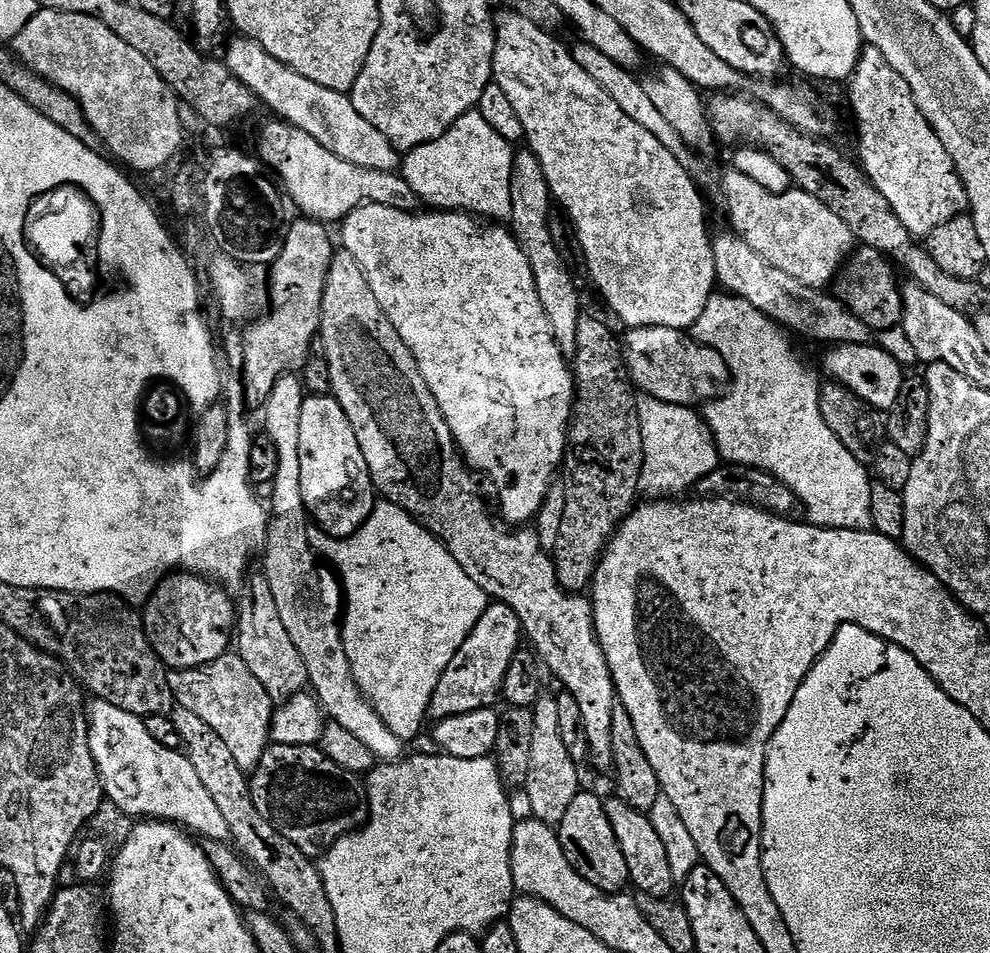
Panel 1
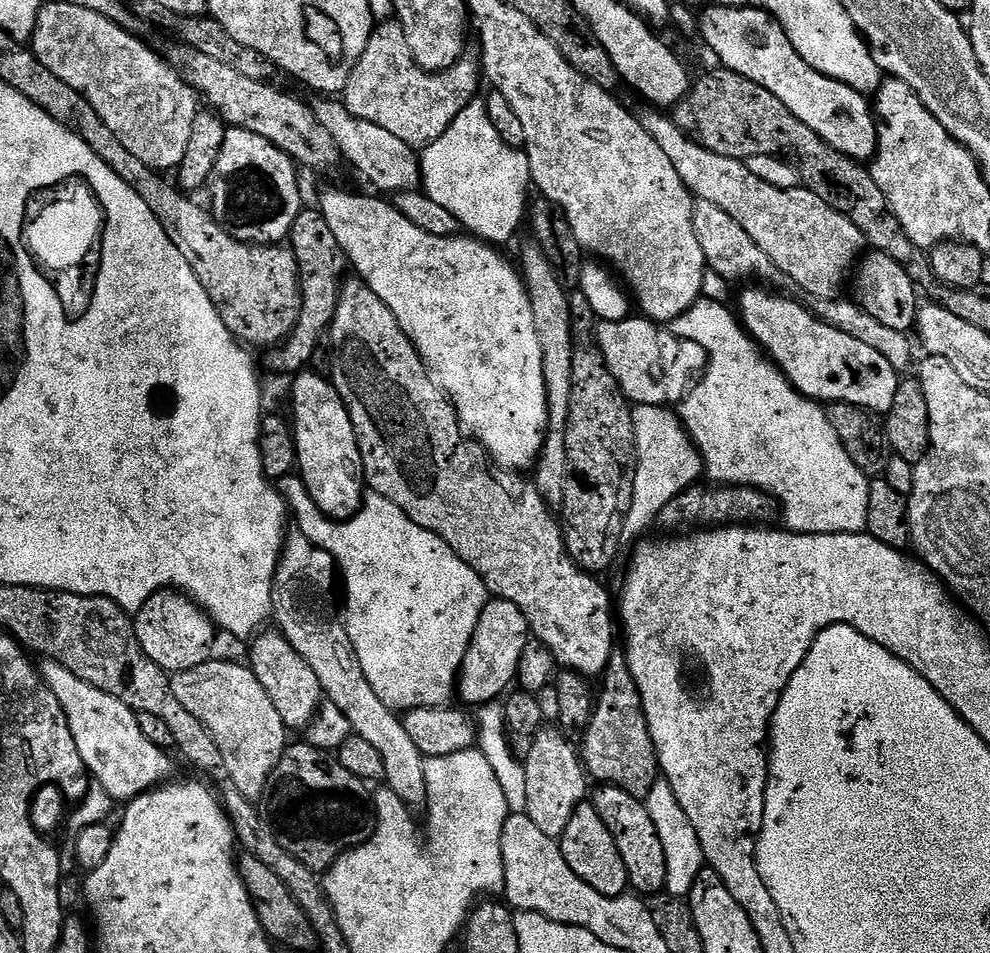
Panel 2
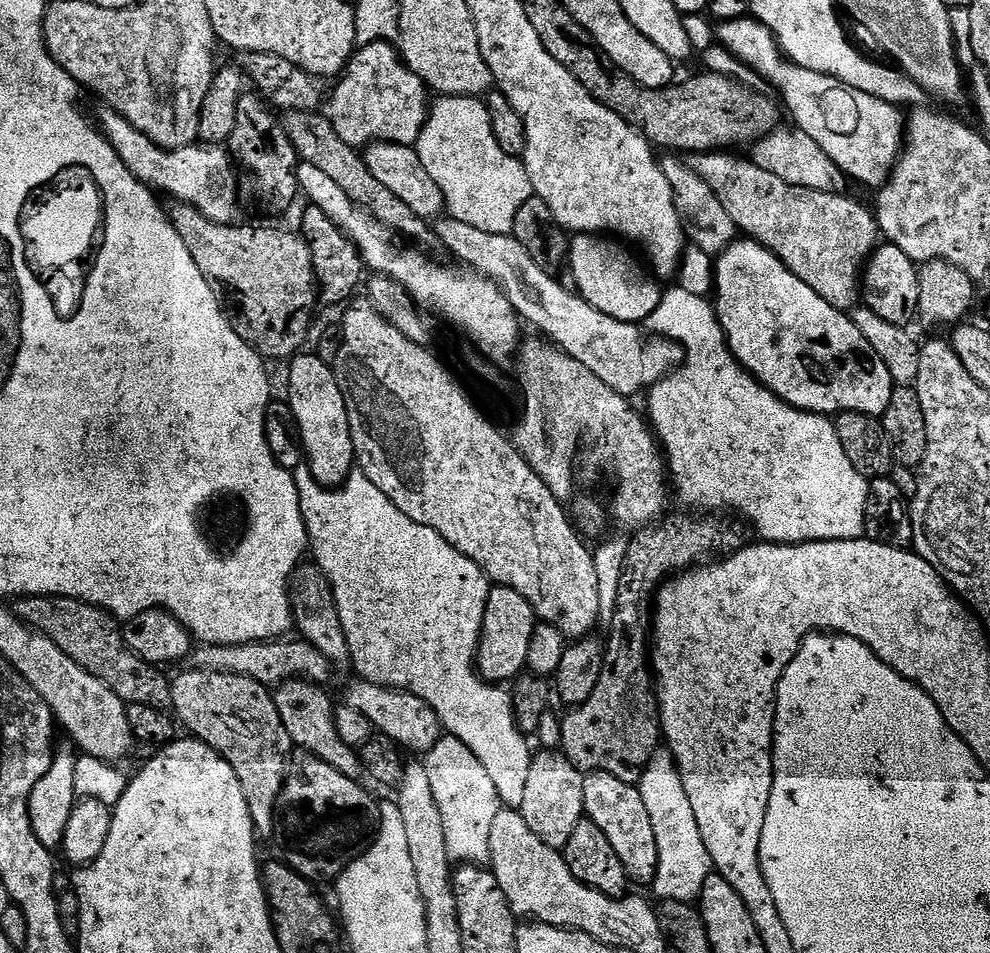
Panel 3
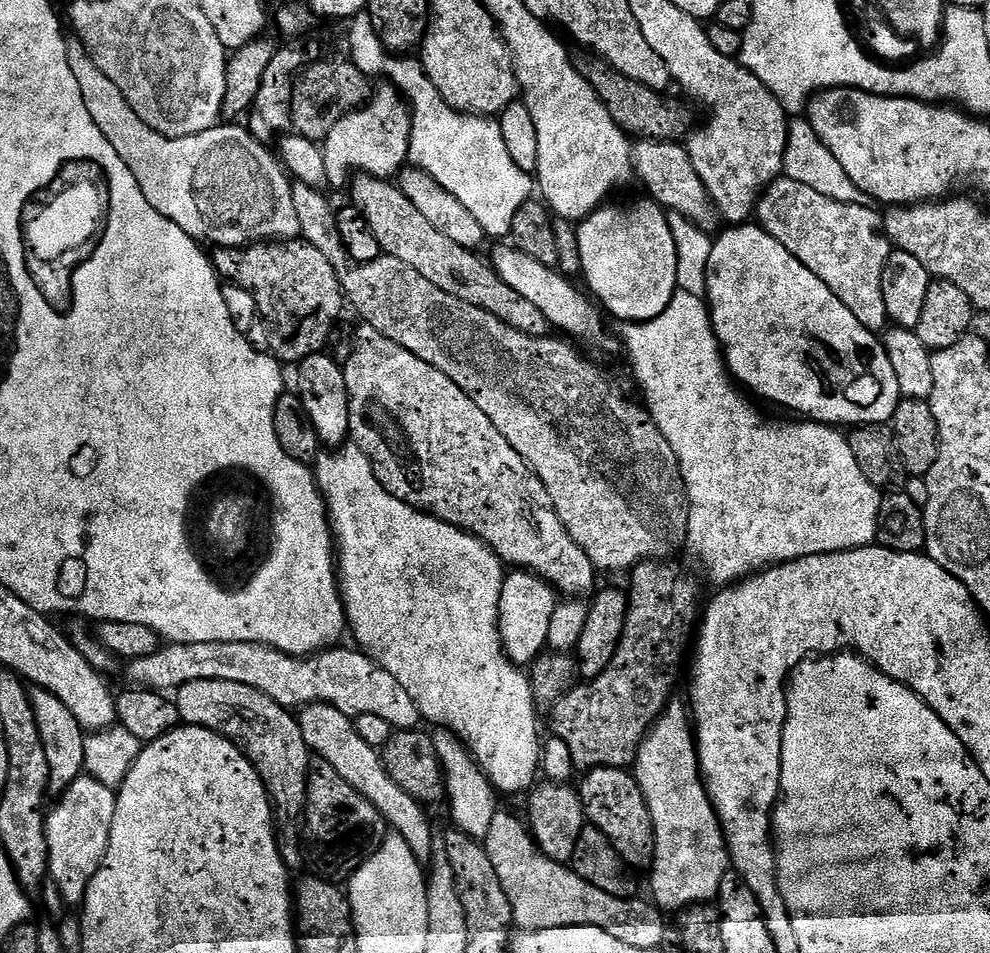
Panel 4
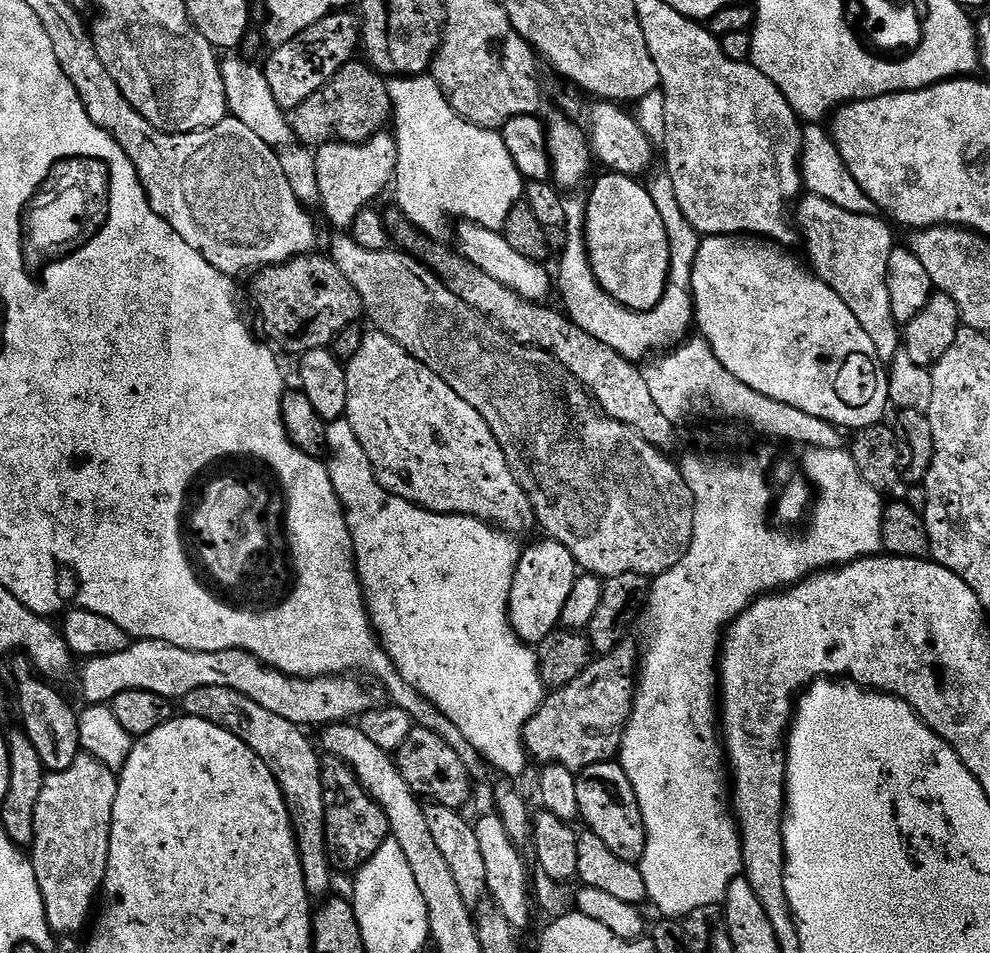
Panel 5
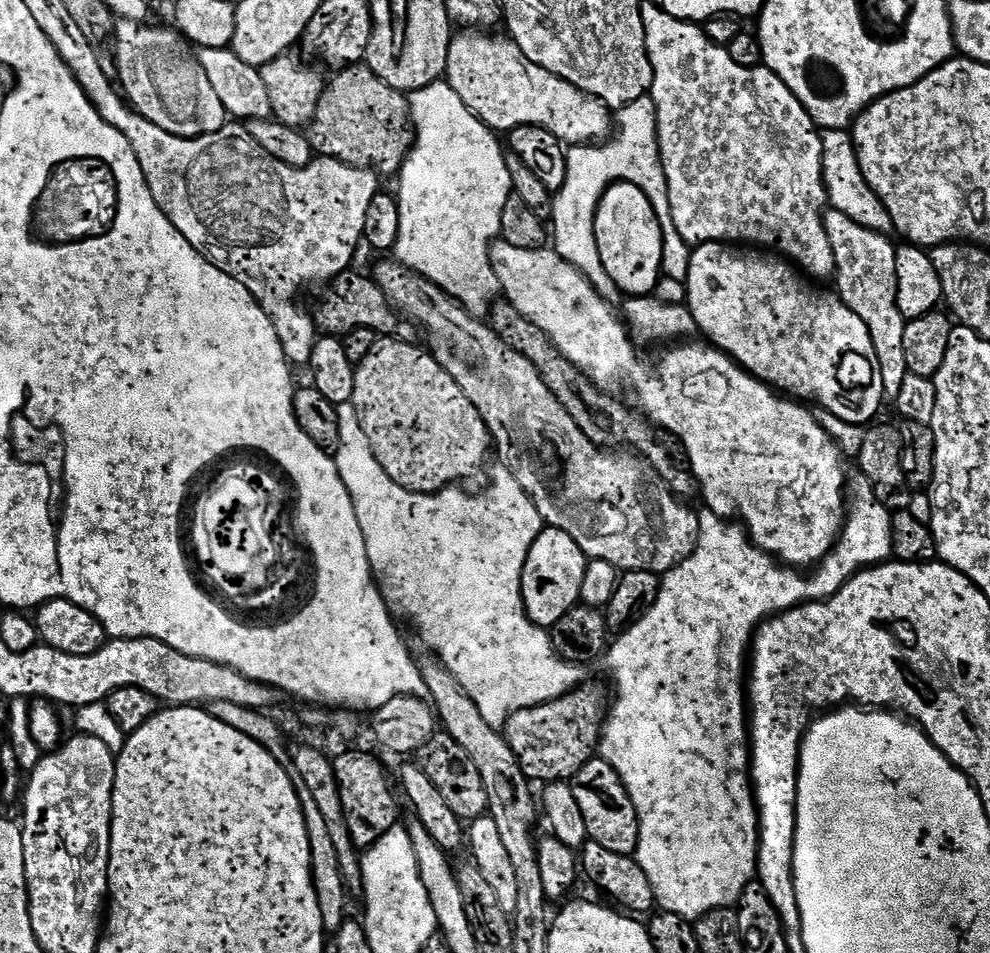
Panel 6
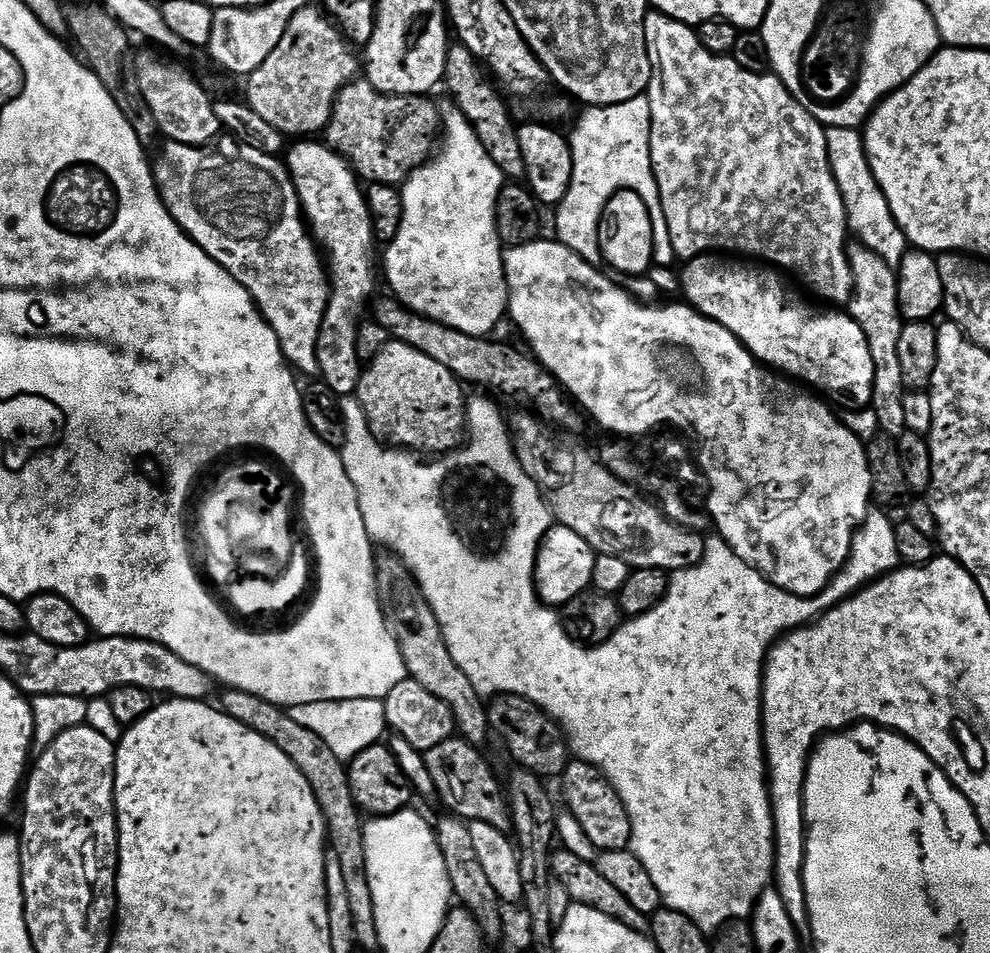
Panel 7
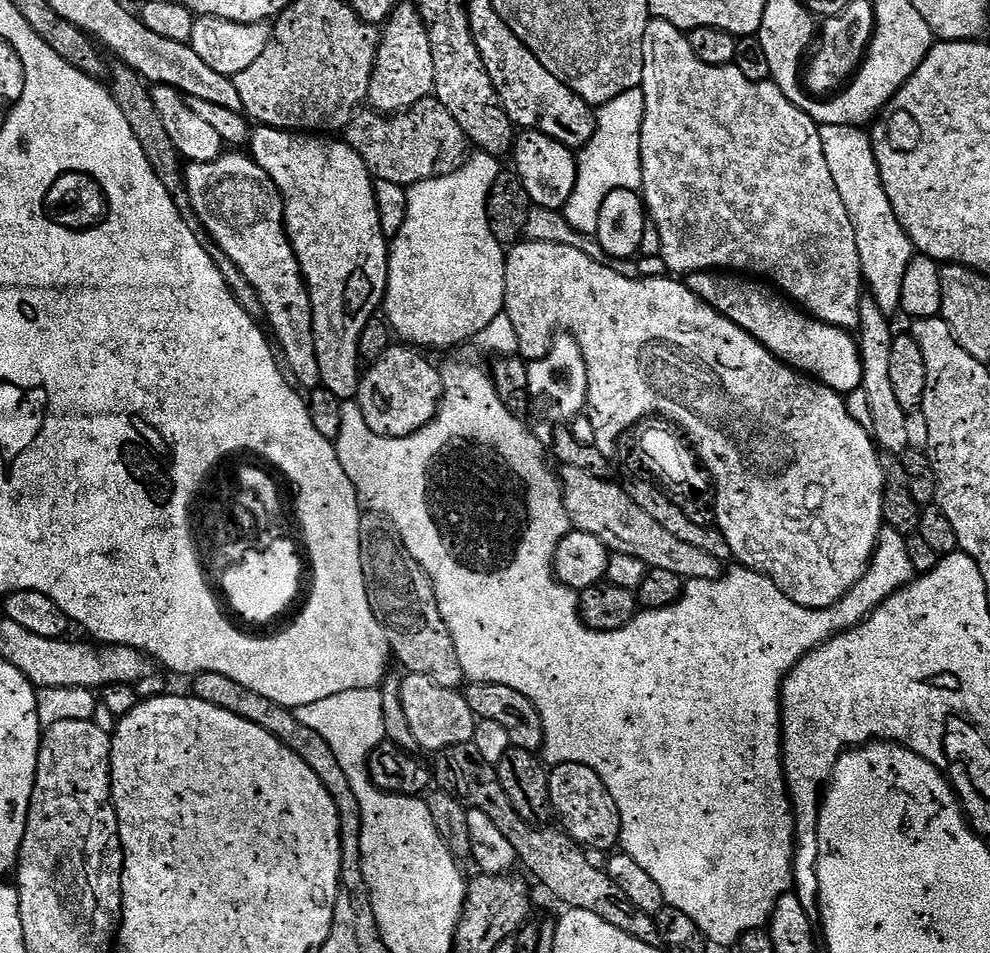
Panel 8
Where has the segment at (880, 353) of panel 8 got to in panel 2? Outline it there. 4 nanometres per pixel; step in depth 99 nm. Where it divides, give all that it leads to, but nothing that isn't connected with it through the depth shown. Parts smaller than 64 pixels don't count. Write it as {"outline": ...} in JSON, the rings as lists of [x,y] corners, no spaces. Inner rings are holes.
{"outline":[[[660,110],[650,111],[639,113],[640,125],[658,142],[666,158],[670,158],[674,170],[678,170],[678,178],[682,178],[696,200],[705,199],[730,214],[758,248],[770,256],[778,270],[794,280],[800,292],[809,292],[809,297],[817,300],[834,300],[841,295],[844,279],[847,276],[849,279],[866,248],[864,236],[850,218],[826,206],[809,188],[778,190],[778,186],[762,182],[762,178],[750,174],[745,161],[722,158],[722,154],[706,150],[685,136],[671,115],[663,116],[665,113]]]}

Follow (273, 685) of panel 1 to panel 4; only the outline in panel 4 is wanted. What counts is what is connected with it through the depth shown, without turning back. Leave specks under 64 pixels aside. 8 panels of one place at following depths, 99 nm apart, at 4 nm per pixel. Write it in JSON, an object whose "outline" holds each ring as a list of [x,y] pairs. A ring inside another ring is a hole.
{"outline":[[[309,704],[307,708],[299,709],[298,726],[309,753],[330,762],[330,766],[334,766],[334,770],[338,770],[338,774],[346,778],[354,790],[358,790],[358,794],[365,796],[376,807],[389,829],[401,836],[406,846],[410,846],[413,856],[427,862],[432,856],[432,824],[424,813],[425,805],[406,794],[406,790],[390,778],[378,749],[370,746],[370,742],[362,742],[357,734],[353,717],[342,714],[342,710],[334,710],[334,706],[329,704]]]}

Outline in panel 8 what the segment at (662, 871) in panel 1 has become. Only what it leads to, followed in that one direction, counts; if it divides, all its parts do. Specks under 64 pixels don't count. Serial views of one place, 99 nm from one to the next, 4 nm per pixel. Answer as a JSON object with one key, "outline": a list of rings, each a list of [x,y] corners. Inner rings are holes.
{"outline":[[[557,764],[548,773],[550,802],[559,827],[585,849],[608,852],[620,842],[620,815],[598,772],[581,764]]]}

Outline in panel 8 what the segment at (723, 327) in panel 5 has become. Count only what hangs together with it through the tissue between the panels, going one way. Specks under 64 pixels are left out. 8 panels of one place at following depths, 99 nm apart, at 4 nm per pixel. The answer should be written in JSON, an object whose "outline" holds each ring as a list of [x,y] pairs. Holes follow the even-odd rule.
{"outline":[[[728,270],[694,272],[687,277],[686,283],[695,296],[750,333],[782,363],[841,394],[862,388],[864,367],[857,337],[851,331],[835,328],[809,316],[785,299],[771,283],[745,278]]]}

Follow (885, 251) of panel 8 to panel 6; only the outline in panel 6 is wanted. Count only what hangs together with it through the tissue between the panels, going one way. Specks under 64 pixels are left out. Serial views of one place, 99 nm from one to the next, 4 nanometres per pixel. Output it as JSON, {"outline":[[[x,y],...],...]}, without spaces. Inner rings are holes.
{"outline":[[[823,129],[820,133],[822,146],[822,170],[824,171],[824,188],[828,191],[828,204],[835,211],[846,214],[846,218],[854,218],[858,226],[866,226],[866,230],[874,230],[885,234],[893,231],[892,219],[880,196],[866,182],[862,168],[856,157],[856,147],[852,141],[851,131]]]}

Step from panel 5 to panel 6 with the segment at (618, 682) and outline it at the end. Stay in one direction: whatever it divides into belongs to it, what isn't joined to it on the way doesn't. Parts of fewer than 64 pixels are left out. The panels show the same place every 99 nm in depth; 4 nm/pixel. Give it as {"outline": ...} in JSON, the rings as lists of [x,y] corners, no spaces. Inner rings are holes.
{"outline":[[[581,683],[580,687],[560,696],[557,700],[551,700],[545,704],[539,704],[533,708],[523,708],[512,712],[502,729],[510,750],[514,750],[514,758],[518,758],[518,766],[522,766],[522,774],[526,774],[529,782],[542,780],[545,785],[556,781],[571,781],[573,776],[586,766],[597,755],[600,746],[600,733],[604,730],[604,722],[610,711],[609,693],[604,693],[600,684]]]}

